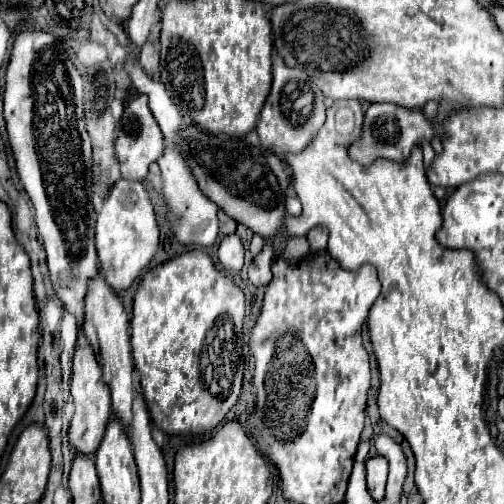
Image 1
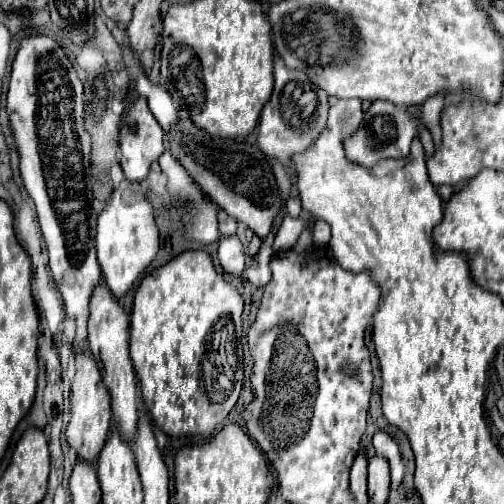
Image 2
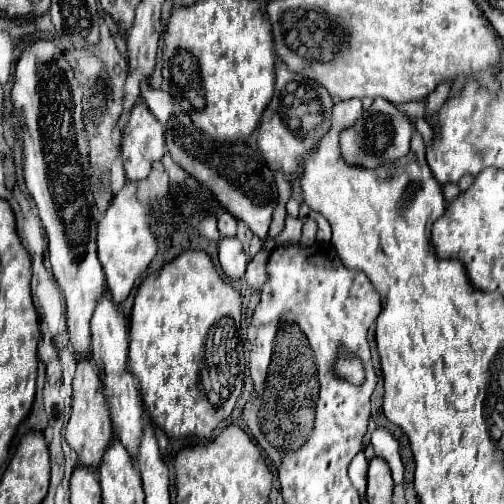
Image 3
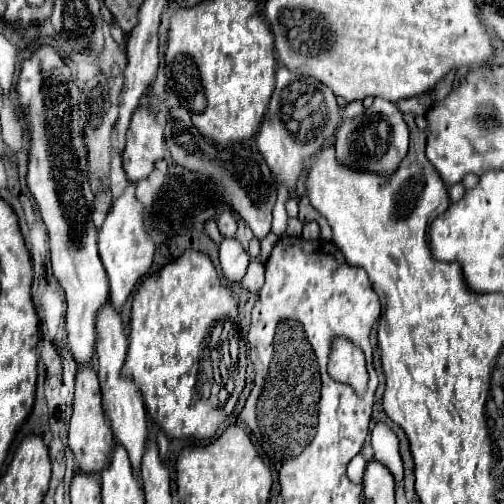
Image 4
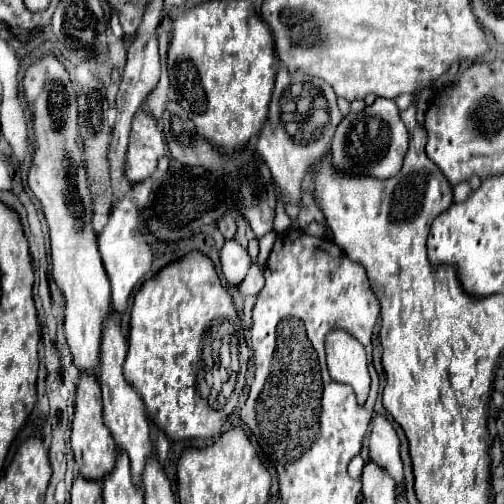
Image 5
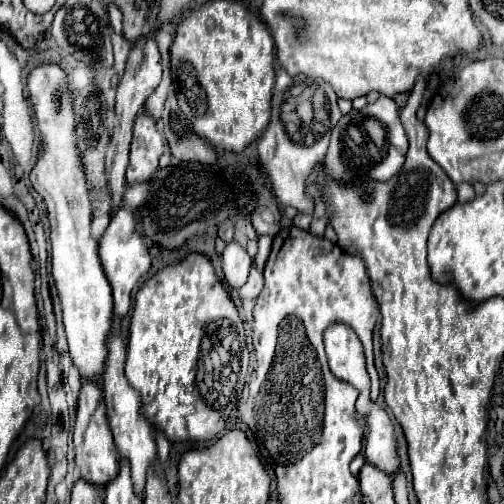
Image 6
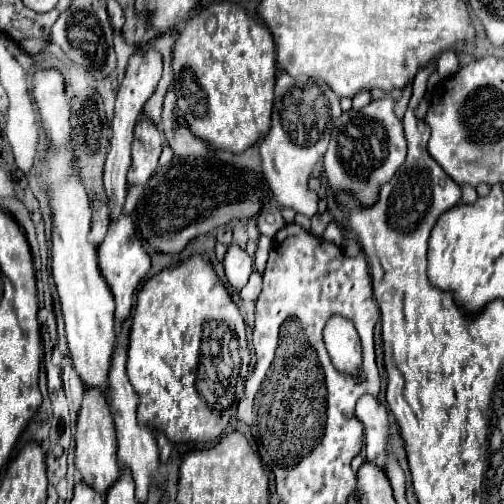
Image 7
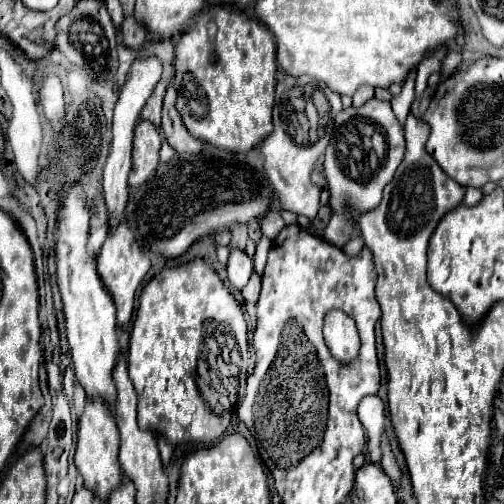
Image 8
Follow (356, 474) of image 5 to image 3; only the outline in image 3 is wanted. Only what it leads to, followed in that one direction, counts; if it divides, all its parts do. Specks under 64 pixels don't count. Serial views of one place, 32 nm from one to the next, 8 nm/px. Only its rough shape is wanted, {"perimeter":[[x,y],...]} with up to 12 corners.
{"perimeter":[[360,452],[350,468],[350,480],[356,484],[360,502],[366,502],[368,460]]}

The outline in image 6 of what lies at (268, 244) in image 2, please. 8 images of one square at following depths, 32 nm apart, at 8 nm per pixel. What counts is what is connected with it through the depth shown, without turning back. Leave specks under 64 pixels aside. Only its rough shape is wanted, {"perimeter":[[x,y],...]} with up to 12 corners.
{"perimeter":[[252,266],[250,276],[238,292],[256,298],[264,284],[262,272]]}

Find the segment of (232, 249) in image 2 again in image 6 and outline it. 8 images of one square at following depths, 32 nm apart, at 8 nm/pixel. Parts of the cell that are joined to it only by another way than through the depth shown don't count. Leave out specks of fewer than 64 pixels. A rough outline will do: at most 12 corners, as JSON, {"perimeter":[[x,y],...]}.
{"perimeter":[[238,242],[222,252],[222,270],[232,288],[248,278],[252,258]]}

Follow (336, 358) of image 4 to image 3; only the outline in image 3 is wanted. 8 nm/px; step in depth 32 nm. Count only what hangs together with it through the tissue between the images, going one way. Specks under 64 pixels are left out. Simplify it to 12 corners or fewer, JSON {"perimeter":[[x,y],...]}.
{"perimeter":[[340,352],[336,374],[362,384],[362,364],[348,352]]}

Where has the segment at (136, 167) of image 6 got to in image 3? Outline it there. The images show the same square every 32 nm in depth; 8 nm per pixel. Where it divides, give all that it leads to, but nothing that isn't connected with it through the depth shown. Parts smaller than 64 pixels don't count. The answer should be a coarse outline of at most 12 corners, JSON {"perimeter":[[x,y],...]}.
{"perimeter":[[140,100],[122,128],[126,178],[144,180],[166,152],[164,126]]}

